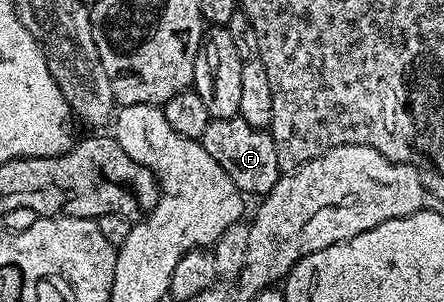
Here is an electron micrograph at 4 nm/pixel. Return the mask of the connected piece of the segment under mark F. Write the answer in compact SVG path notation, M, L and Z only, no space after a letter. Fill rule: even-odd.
M242 116L210 119L207 130L203 130L200 139L203 150L223 166L227 178L235 182L235 186L243 194L249 192L256 198L264 198L276 186L283 173L279 166L279 157L275 154L275 142L268 131L251 126Z

